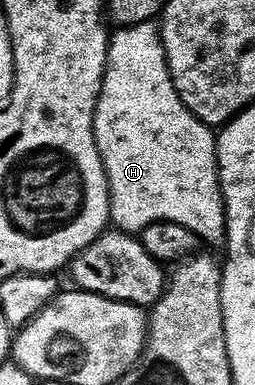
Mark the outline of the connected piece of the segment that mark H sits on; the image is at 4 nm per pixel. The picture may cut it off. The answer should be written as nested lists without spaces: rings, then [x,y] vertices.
[[[152,22],[133,24],[121,27],[111,33],[108,41],[108,62],[104,65],[104,80],[100,83],[100,97],[96,100],[96,110],[92,117],[92,129],[96,135],[96,145],[106,170],[108,179],[108,197],[110,210],[108,211],[111,223],[119,231],[129,234],[139,234],[146,226],[159,220],[169,220],[175,224],[186,226],[195,236],[199,236],[205,245],[223,245],[226,240],[226,221],[224,219],[224,197],[220,195],[220,171],[216,169],[216,136],[213,129],[202,123],[197,116],[189,112],[188,107],[180,100],[172,76],[168,73],[168,61],[164,59],[164,46],[160,42],[157,25]]]

